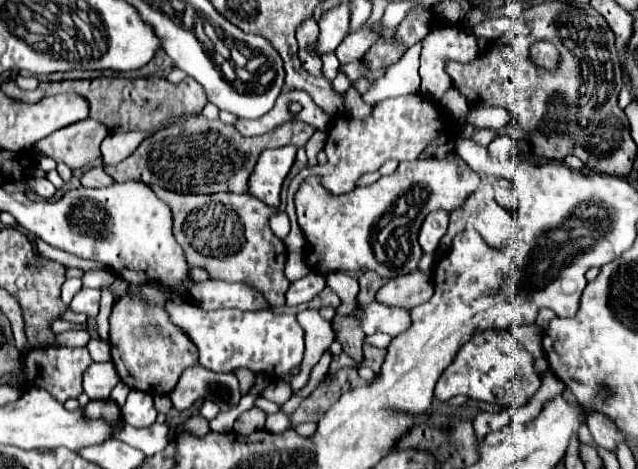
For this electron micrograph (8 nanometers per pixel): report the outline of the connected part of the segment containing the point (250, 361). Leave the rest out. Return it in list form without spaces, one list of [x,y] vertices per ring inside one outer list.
[[[151,284],[139,286],[137,288],[137,296],[131,294],[131,288],[127,288],[127,292],[123,296],[129,298],[137,298],[139,302],[147,304],[147,306],[161,306],[165,308],[165,312],[169,312],[169,320],[181,328],[189,340],[193,340],[193,344],[197,344],[199,350],[199,364],[203,368],[209,368],[213,372],[235,372],[237,368],[249,368],[253,374],[265,374],[271,382],[291,382],[291,372],[293,368],[297,368],[301,364],[303,358],[303,336],[305,332],[301,330],[301,326],[297,324],[295,316],[289,314],[275,314],[275,312],[243,312],[243,310],[213,310],[213,312],[205,312],[193,304],[181,304],[181,302],[173,302],[165,292],[153,288]]]

